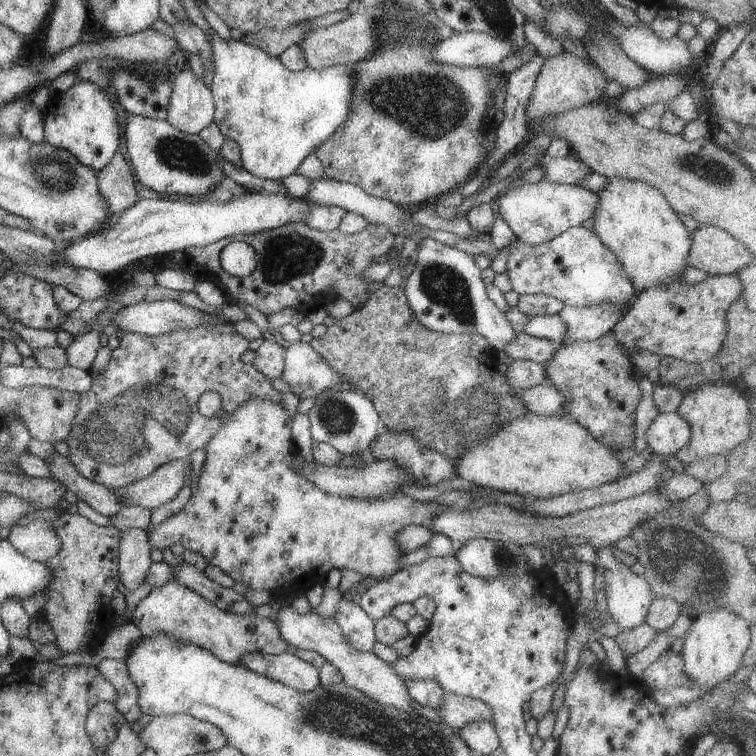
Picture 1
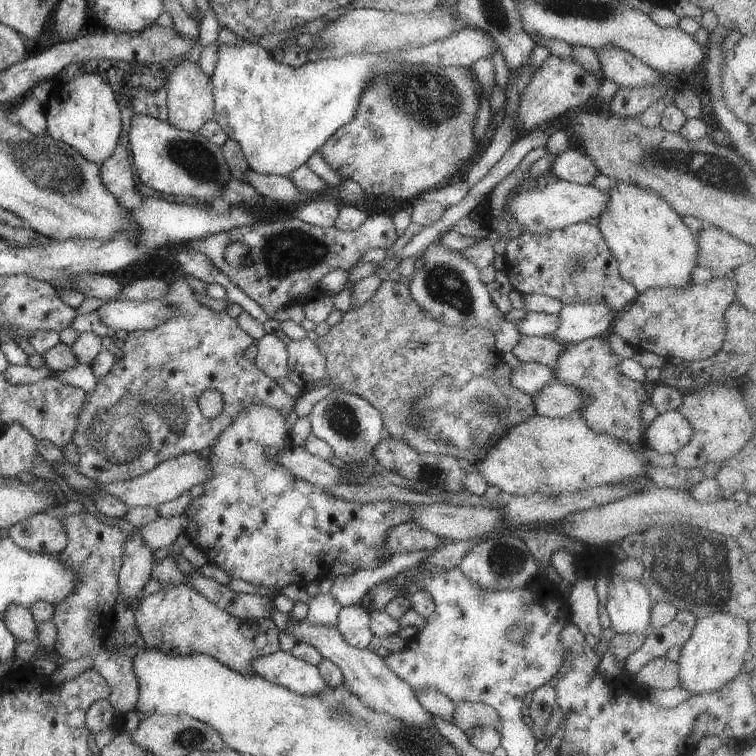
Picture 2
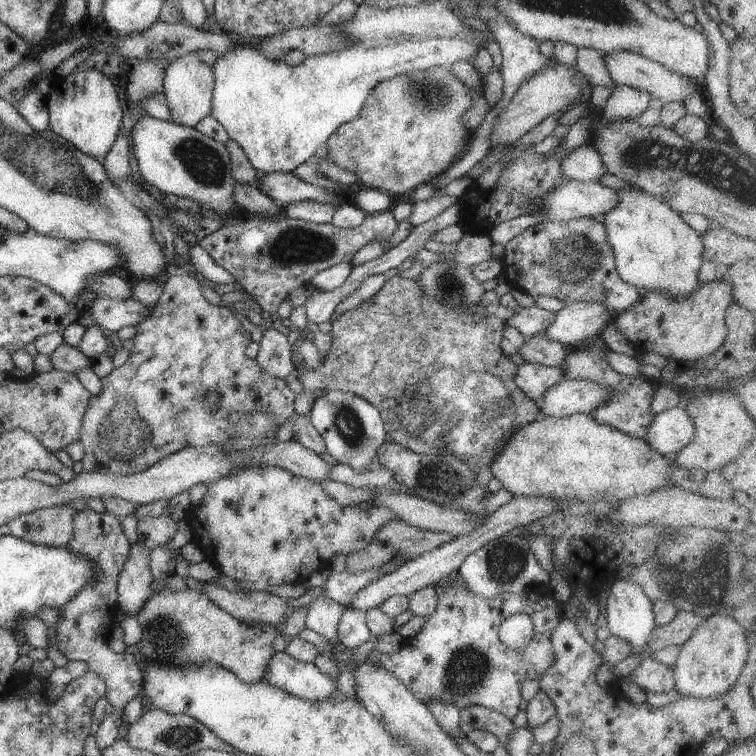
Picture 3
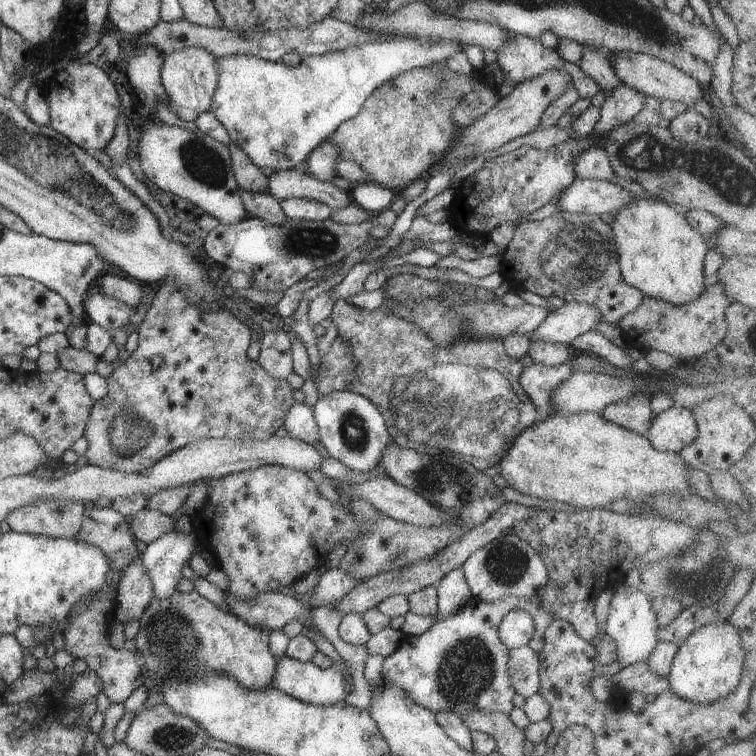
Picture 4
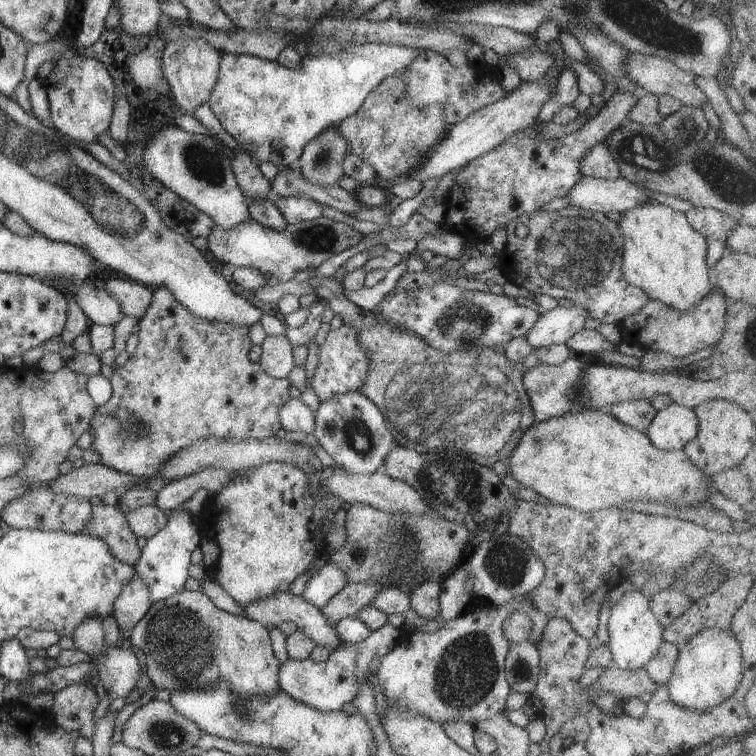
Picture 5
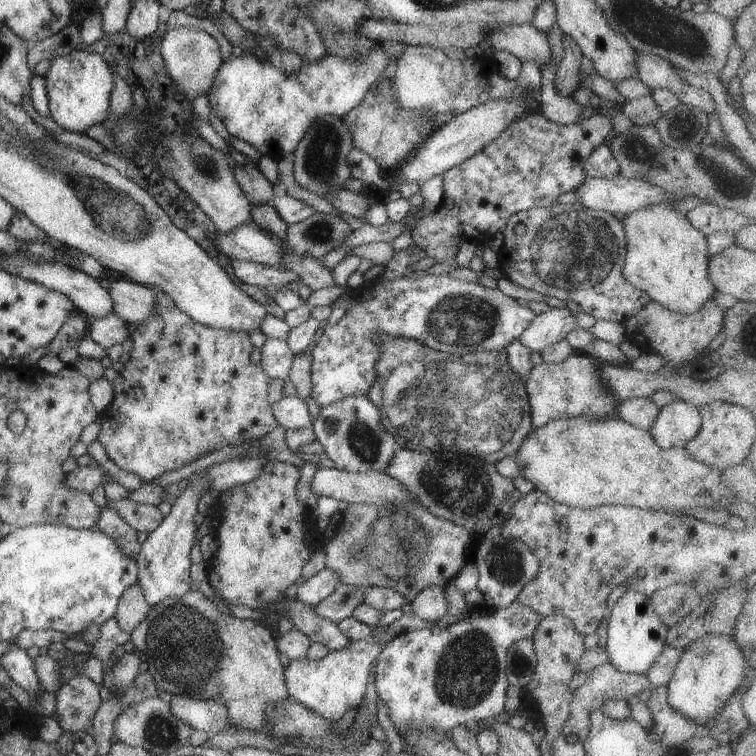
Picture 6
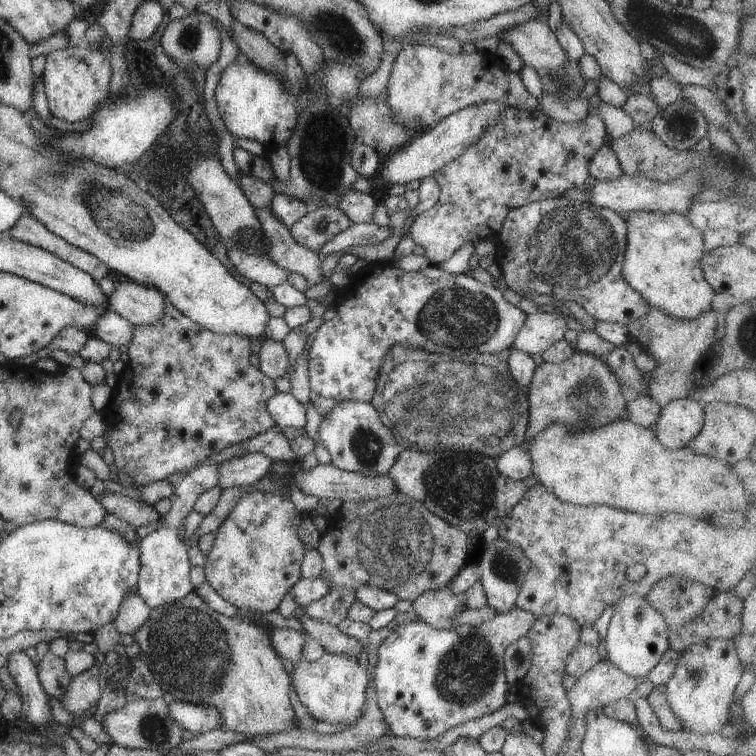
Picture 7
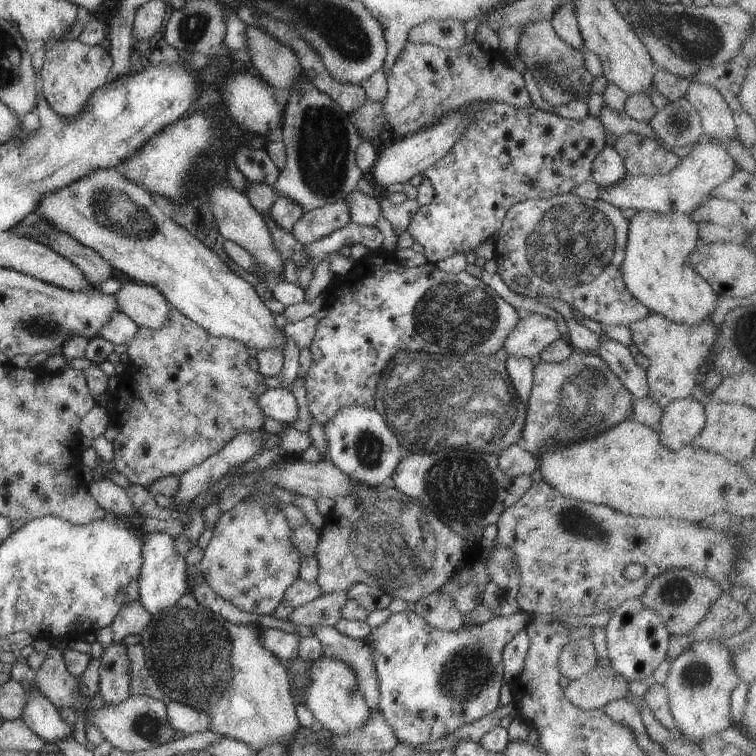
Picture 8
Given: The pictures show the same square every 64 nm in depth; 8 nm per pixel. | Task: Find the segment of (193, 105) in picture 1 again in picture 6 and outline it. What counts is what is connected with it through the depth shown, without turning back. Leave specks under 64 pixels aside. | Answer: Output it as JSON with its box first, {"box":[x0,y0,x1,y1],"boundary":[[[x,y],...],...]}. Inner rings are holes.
{"box":[160,26,222,102],"boundary":[[[179,26],[166,30],[160,44],[162,58],[168,74],[184,94],[186,102],[193,102],[200,94],[208,96],[216,74],[221,68],[222,56],[217,40],[204,30],[192,26]]]}

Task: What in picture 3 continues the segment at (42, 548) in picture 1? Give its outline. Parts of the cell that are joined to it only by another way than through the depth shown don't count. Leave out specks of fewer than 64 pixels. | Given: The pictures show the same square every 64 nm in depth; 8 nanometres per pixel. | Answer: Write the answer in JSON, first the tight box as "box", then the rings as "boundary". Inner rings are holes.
{"box":[8,504,78,546],"boundary":[[[54,504],[34,512],[20,514],[12,518],[8,525],[10,532],[20,540],[32,544],[68,546],[74,536],[74,516],[78,510],[69,504]]]}

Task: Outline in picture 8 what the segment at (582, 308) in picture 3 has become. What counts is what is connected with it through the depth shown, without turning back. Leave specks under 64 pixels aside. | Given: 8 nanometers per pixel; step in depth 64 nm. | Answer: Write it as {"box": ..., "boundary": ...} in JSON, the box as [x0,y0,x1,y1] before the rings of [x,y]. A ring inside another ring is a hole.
{"box":[502,313,561,358],"boundary":[[[525,313],[506,336],[502,350],[508,356],[532,358],[558,338],[561,338],[561,334],[554,318]]]}

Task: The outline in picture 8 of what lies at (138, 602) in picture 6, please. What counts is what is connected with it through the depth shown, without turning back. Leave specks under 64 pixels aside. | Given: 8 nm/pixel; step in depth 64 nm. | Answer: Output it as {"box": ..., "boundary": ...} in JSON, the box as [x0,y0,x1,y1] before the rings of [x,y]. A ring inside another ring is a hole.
{"box":[111,600,153,643],"boundary":[[[140,600],[124,604],[111,625],[114,643],[122,643],[126,636],[140,635],[152,620],[153,616],[146,611]]]}

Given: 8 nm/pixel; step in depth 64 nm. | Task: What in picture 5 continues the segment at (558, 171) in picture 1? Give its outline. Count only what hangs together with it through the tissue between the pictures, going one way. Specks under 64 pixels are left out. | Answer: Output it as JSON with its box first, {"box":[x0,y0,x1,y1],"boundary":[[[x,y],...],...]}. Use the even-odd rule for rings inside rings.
{"box":[581,143,621,179],"boundary":[[[603,143],[594,146],[581,164],[583,177],[616,179],[621,177],[617,160]]]}

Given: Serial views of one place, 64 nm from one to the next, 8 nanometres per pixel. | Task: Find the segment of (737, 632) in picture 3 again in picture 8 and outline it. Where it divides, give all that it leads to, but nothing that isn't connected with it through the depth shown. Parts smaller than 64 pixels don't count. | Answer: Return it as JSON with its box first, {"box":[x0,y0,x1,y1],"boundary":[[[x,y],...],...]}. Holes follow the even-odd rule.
{"box":[665,640,738,743],"boundary":[[[718,640],[697,641],[685,649],[672,662],[665,683],[678,734],[697,743],[731,727],[731,693],[738,684],[732,652]]]}

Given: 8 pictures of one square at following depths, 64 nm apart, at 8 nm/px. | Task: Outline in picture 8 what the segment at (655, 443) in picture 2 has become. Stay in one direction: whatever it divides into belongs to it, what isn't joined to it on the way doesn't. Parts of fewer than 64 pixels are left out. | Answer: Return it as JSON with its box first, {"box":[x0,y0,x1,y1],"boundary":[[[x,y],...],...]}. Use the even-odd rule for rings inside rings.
{"box":[658,397,706,452],"boundary":[[[692,397],[670,402],[664,409],[658,432],[661,444],[674,452],[692,444],[706,426],[705,406]]]}

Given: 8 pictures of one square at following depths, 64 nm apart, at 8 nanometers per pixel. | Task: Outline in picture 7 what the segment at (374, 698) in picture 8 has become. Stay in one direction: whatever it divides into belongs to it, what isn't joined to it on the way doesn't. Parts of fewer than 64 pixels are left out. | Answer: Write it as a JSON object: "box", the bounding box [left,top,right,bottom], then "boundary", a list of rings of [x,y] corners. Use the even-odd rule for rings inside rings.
{"box":[295,606,365,658],"boundary":[[[300,606],[296,608],[295,614],[302,623],[306,636],[309,639],[318,640],[325,653],[344,654],[344,656],[360,658],[360,654],[364,652],[365,643],[343,634],[337,625],[308,618]]]}

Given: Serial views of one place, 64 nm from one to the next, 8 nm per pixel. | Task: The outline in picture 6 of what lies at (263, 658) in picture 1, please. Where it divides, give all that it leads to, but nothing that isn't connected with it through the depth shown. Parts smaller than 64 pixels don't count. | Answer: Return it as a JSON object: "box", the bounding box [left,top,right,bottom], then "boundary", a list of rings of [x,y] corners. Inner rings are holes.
{"box":[284,626,387,721],"boundary":[[[387,626],[376,628],[368,638],[352,641],[350,646],[338,651],[330,651],[318,661],[308,659],[290,661],[285,667],[284,677],[291,699],[310,708],[326,720],[340,721],[348,710],[358,709],[365,698],[366,688],[373,672],[378,654],[384,650],[387,641]]]}

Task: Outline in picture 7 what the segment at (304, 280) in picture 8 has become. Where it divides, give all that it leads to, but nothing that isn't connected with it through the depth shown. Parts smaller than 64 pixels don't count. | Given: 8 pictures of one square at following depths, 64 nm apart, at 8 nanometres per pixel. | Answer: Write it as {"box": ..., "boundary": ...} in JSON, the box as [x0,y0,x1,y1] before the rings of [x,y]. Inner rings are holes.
{"box":[314,223,392,258],"boundary":[[[352,223],[346,230],[332,236],[320,250],[314,250],[314,254],[321,258],[351,246],[377,245],[384,242],[392,235],[392,228],[382,228],[373,223]]]}

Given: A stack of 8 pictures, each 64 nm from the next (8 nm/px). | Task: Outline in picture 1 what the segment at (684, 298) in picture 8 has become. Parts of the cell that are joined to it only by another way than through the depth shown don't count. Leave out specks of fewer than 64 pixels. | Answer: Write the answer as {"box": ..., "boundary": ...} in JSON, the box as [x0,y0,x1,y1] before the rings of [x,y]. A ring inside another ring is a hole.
{"box":[593,178,692,291],"boundary":[[[612,178],[608,182],[608,186],[604,188],[604,190],[599,192],[600,204],[598,208],[596,208],[596,212],[594,212],[594,220],[596,223],[594,224],[593,232],[598,234],[598,238],[602,240],[602,243],[611,251],[614,252],[616,259],[622,264],[622,270],[624,274],[630,278],[633,286],[639,291],[644,291],[648,288],[651,288],[653,285],[662,285],[666,286],[667,284],[672,284],[672,282],[678,282],[686,269],[688,264],[688,254],[690,254],[690,248],[692,248],[692,236],[688,231],[688,228],[682,223],[680,217],[677,216],[676,212],[670,208],[670,204],[668,204],[668,200],[664,196],[662,196],[662,192],[658,192],[654,186],[650,186],[646,182],[640,182],[640,180],[622,180],[620,178]]]}

